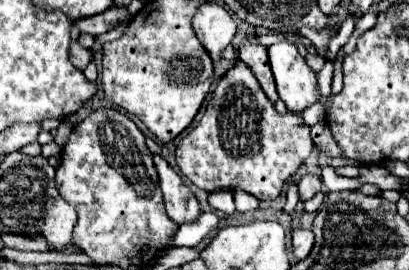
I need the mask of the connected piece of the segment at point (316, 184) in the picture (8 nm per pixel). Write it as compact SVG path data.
M306 174L298 180L298 194L300 194L302 202L314 198L314 194L320 192L320 190L322 190L322 180L314 174Z

